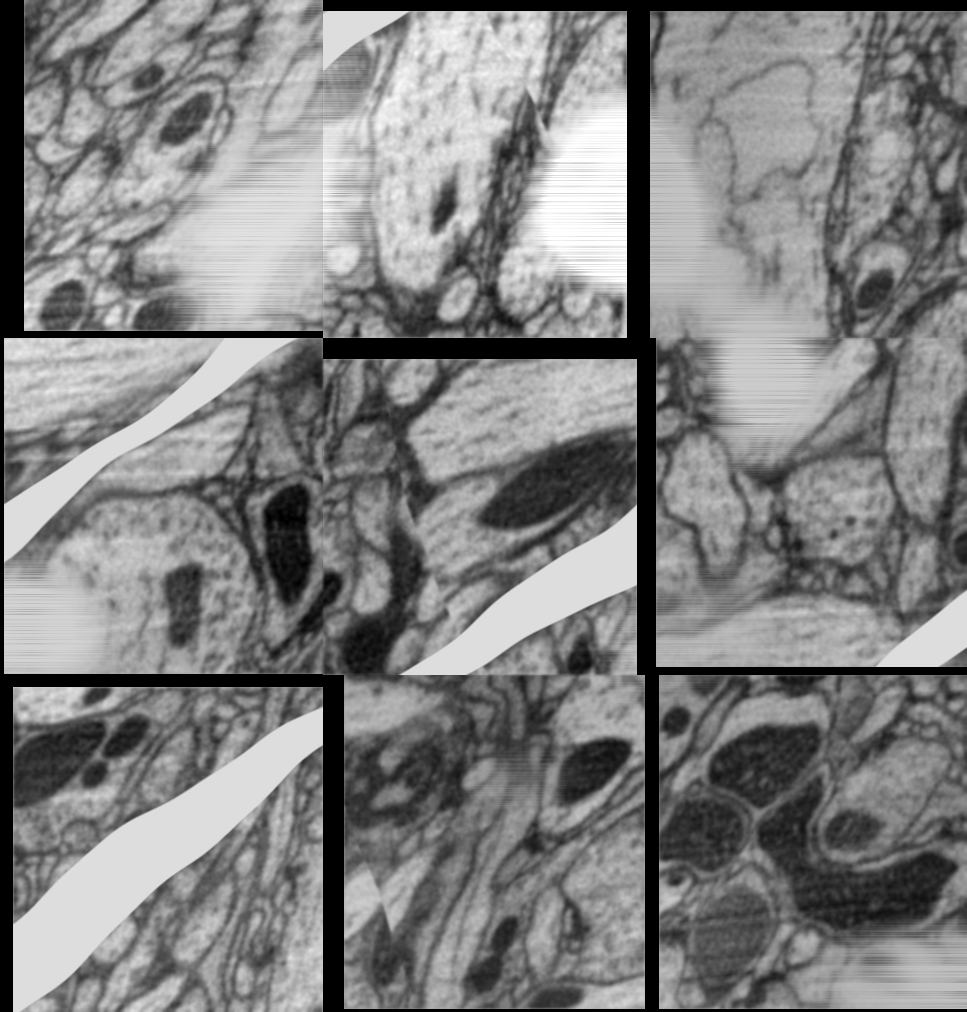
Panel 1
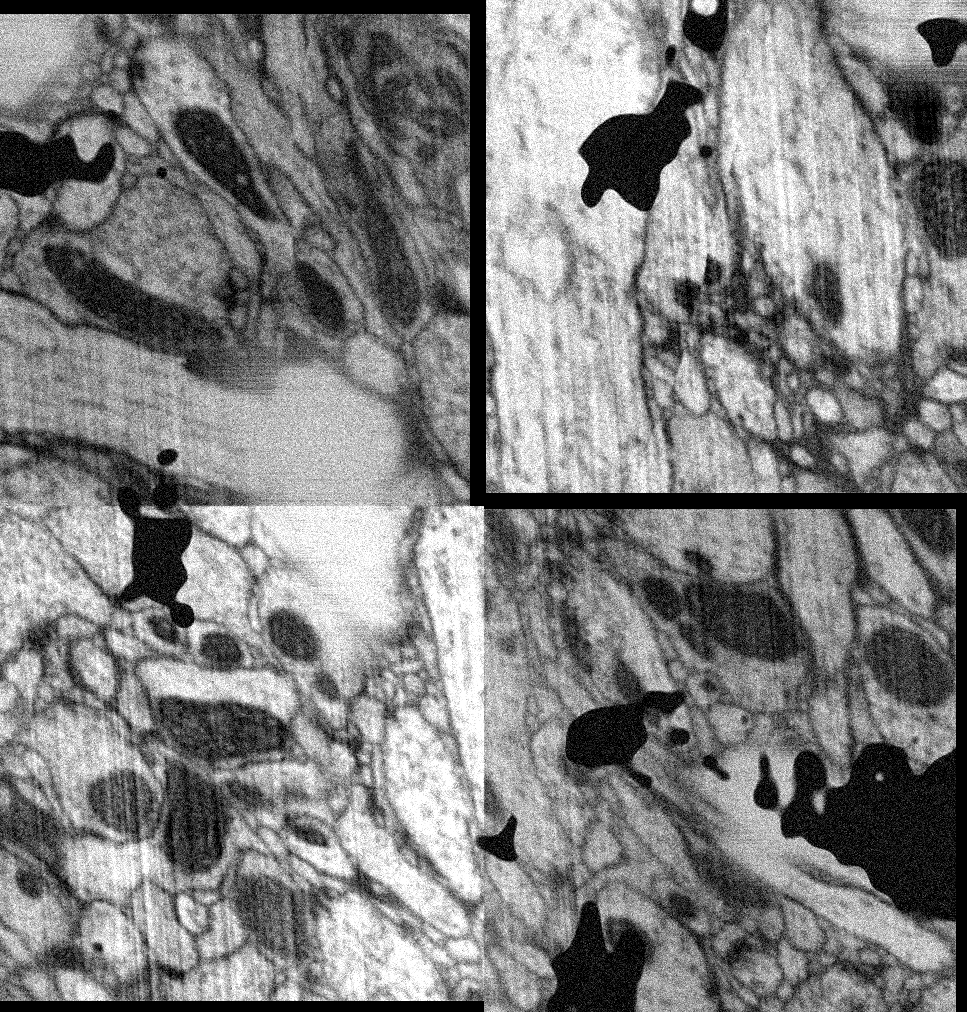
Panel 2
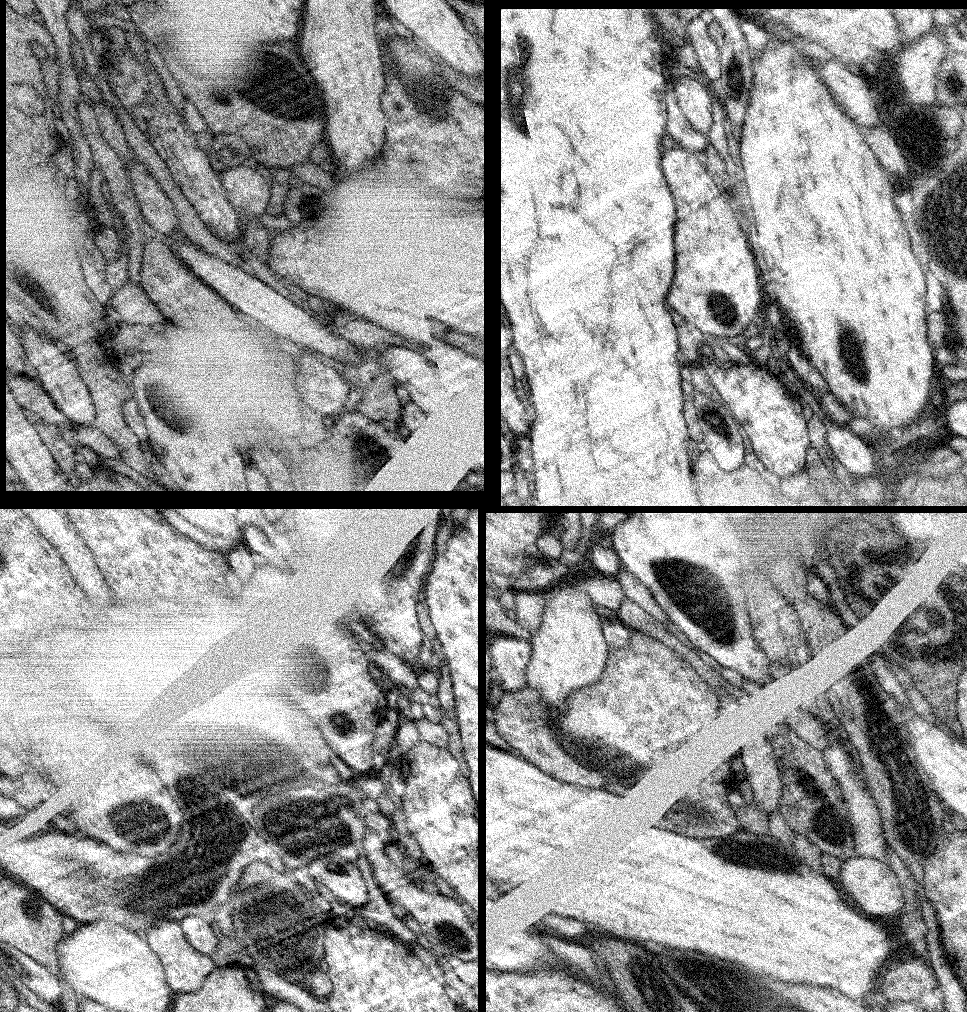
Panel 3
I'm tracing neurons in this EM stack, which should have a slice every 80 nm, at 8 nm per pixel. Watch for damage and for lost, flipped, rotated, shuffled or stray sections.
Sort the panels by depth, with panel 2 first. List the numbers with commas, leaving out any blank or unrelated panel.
2, 3, 1

